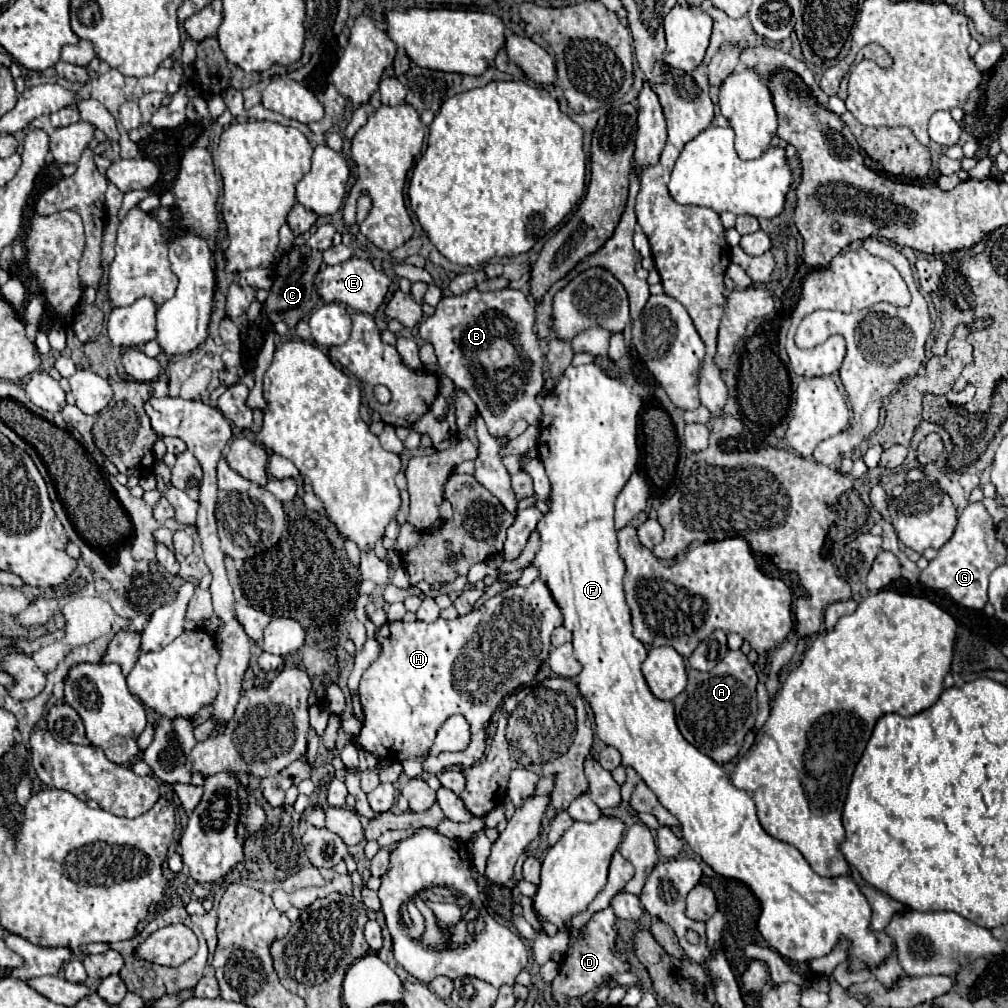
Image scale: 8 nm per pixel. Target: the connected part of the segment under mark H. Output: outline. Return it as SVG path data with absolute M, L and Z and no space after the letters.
M536 578L530 586L514 586L508 588L494 598L490 598L482 608L472 610L466 616L458 616L456 620L438 618L434 622L404 622L394 620L382 624L376 632L376 642L380 644L380 656L370 664L360 680L360 702L364 710L364 724L360 730L360 746L380 760L404 762L408 758L426 754L434 742L436 730L442 722L452 714L462 714L472 726L472 742L464 752L444 752L444 758L422 758L424 770L428 774L444 772L452 766L470 768L484 756L486 736L490 718L496 706L520 688L524 682L530 682L538 672L540 664L548 658L550 652L550 634L554 628L562 624L562 612L554 602L546 582Z

